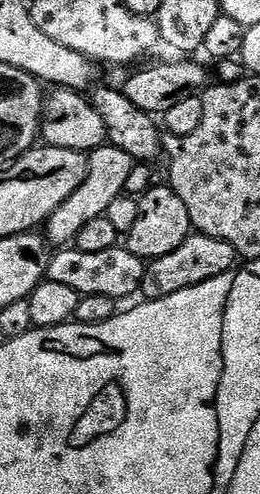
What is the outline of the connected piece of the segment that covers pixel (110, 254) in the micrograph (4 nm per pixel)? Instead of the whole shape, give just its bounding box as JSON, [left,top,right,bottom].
[45,247,147,303]

